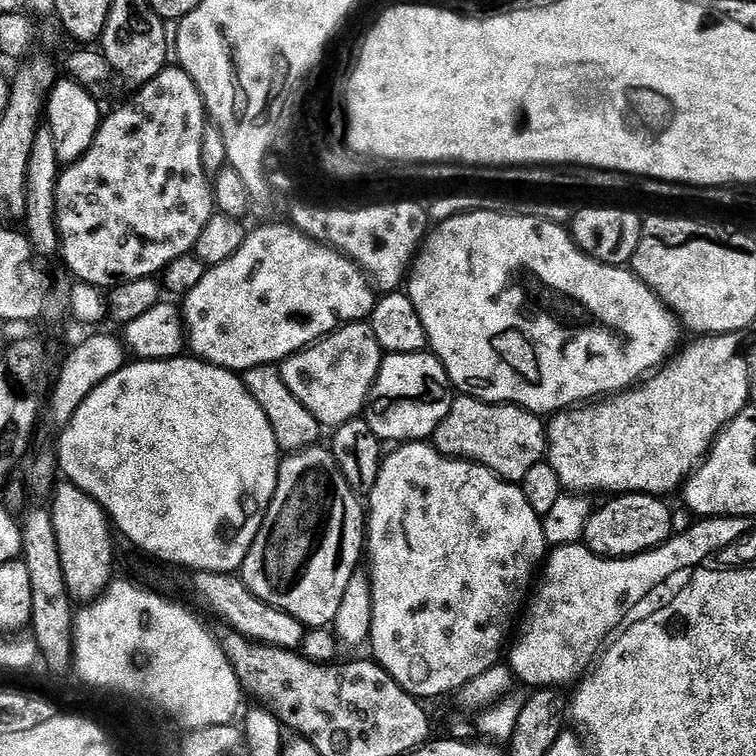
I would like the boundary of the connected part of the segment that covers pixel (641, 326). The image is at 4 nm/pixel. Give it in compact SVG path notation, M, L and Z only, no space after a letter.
M473 210L439 221L427 233L413 259L406 277L406 291L414 302L414 310L418 310L418 318L422 318L431 351L448 371L448 378L457 393L484 400L487 404L515 404L517 408L526 408L537 414L563 412L573 406L631 389L653 370L659 369L677 351L676 339L680 336L676 329L677 317L638 279L635 272L624 266L603 264L583 252L564 224L556 224L553 220L539 216L511 216L506 210Z

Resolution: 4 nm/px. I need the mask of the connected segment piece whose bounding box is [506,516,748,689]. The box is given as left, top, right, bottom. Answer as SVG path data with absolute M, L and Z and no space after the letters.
M742 516L704 518L693 523L690 530L673 535L658 548L652 548L637 556L623 558L595 556L583 543L563 544L560 548L552 548L547 553L546 563L542 568L544 577L541 578L540 585L538 585L538 580L530 599L527 601L528 613L525 614L524 621L522 621L523 616L519 621L520 637L517 638L512 653L510 653L510 648L506 656L513 677L519 683L521 680L524 684L532 684L533 689L561 686L560 684L568 683L571 685L593 663L594 657L608 640L605 635L606 631L612 632L612 625L616 624L621 612L624 612L624 609L632 604L632 601L645 597L645 593L649 593L654 586L658 586L663 580L671 578L671 575L677 573L678 570L699 569L714 553L714 550L717 550L721 544L727 544L728 540L739 535L740 531L744 531L744 528L748 528L748 524L742 522Z

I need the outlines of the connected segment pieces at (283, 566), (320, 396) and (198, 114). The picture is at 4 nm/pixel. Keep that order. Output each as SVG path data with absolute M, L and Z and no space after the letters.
M311 446L301 449L300 452L294 452L285 455L280 461L280 473L278 474L278 486L274 490L274 498L272 504L268 508L266 518L262 522L262 526L258 530L258 534L254 538L254 542L250 546L250 550L244 559L244 567L242 569L242 579L246 587L258 597L262 602L266 602L270 606L274 606L278 610L282 610L286 614L290 614L294 619L307 626L309 629L328 628L333 623L335 615L338 614L338 608L342 603L342 596L346 591L346 586L350 585L352 579L357 575L356 567L361 567L362 557L366 552L366 508L362 503L361 497L348 484L346 478L343 477L339 464L332 456L331 451L327 447Z
M357 322L355 324L345 324L342 328L330 333L316 341L315 344L309 344L300 352L289 356L283 361L280 373L294 398L314 414L316 421L322 426L329 424L329 429L335 430L340 425L359 417L364 410L364 403L368 401L368 392L372 388L373 382L380 369L382 359L382 349L379 342L374 338L371 327L367 323Z
M169 66L137 92L140 93L129 104L124 104L117 112L112 112L109 116L107 113L103 117L100 128L96 132L96 143L90 146L90 150L86 150L81 160L75 160L74 163L67 165L59 173L59 180L56 183L58 252L64 255L65 266L77 276L75 279L79 283L87 284L97 290L111 290L131 280L141 280L147 276L155 277L163 273L176 258L189 255L195 249L198 234L206 230L206 222L210 222L210 218L217 211L216 200L212 197L210 176L202 166L202 138L206 123L206 109L202 94L190 78L190 74L186 74L179 66Z

